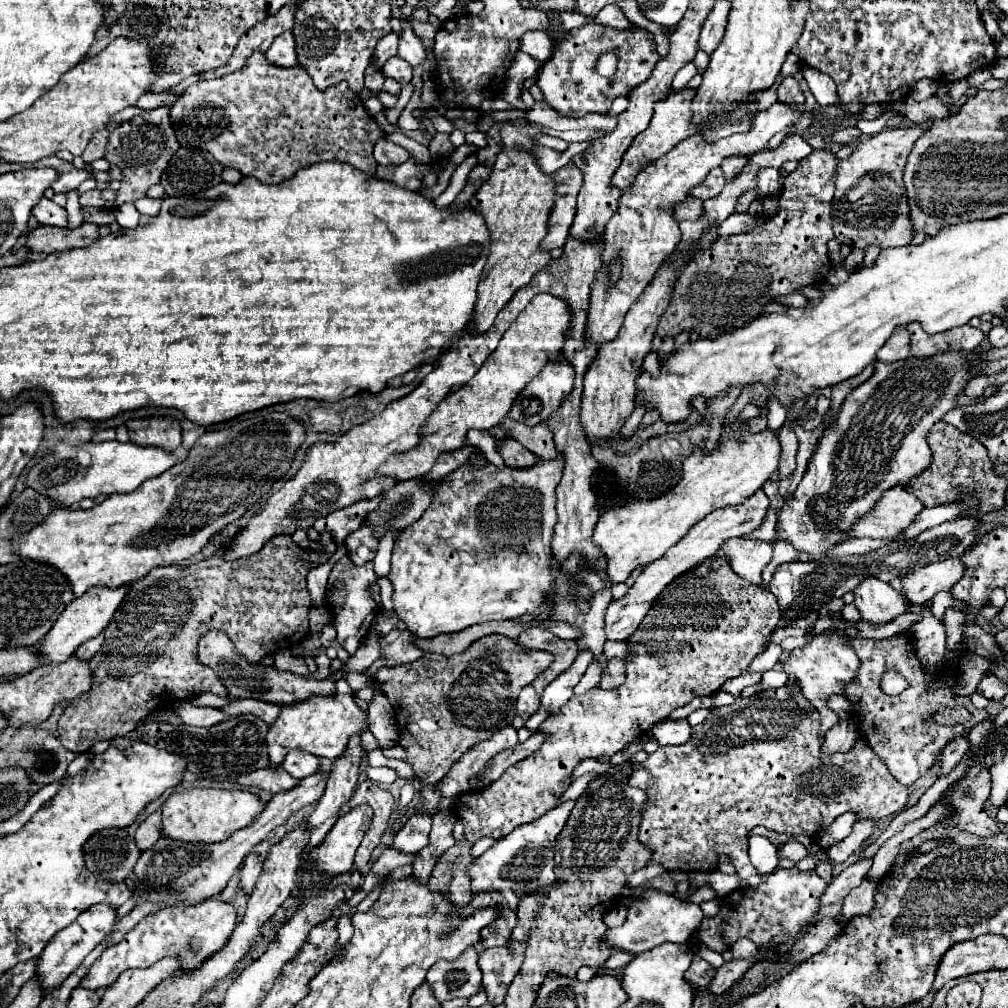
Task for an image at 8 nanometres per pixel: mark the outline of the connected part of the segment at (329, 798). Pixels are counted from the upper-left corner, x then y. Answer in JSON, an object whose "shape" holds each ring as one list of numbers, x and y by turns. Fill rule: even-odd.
{"shape":[[354,734,348,740,346,752,334,760,326,790,324,790,322,798,318,800,316,810,308,818,310,844,306,846,306,852,312,850,314,846,318,846,318,842,322,842,322,836,326,836,330,832,330,828,334,826,334,822,338,820,338,810,340,810,342,802,348,802,352,798,352,792,354,792,354,786,358,780,358,772,360,772,360,762,364,756,366,756,366,752,362,748,362,740,358,734]]}

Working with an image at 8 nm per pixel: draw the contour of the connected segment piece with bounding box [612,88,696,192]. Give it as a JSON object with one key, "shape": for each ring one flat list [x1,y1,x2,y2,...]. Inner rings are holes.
{"shape":[[684,88,682,92,672,92,670,90,670,94,668,94,668,98,664,102,656,102,650,126,634,138,634,142,630,144,630,148,626,150,626,154,622,158,622,164,618,166,616,174,612,176,612,186,614,188,618,188,618,190,624,192,626,188,630,188,630,184,634,184,634,180,640,174,642,168,646,168,648,164,656,162,660,156,664,156,666,152,670,152,684,138,696,134,696,130,692,130,692,126,690,126,690,114,692,114,690,102,692,102,692,98,694,98,694,92]]}

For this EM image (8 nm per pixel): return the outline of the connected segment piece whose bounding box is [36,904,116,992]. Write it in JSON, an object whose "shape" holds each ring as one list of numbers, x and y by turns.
{"shape":[[102,904,102,906,94,906,94,910,88,910,86,914,80,914,78,922,72,922,70,926,66,926,66,930,60,930,48,942,46,950,38,956,36,962,36,978,40,980,42,990,50,992,58,988,82,964,82,960,104,940,104,936,112,932,114,924,116,924,116,910]]}

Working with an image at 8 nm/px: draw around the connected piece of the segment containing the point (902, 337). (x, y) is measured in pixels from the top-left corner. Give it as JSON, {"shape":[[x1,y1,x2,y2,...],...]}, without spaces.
{"shape":[[898,330,898,334,894,334,894,338,890,338,882,350,878,352,876,360,880,362,898,362,898,360,906,360,910,354,910,334,908,330]]}

